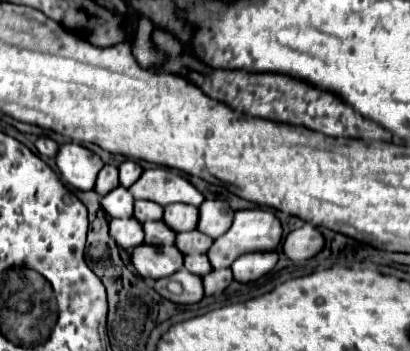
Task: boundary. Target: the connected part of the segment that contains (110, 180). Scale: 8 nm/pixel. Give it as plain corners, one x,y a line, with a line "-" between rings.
106,164
106,166
98,172
94,190
96,190
100,196
104,196
104,194
108,194
110,190
114,190
118,184
120,184
120,182
118,182
118,168

